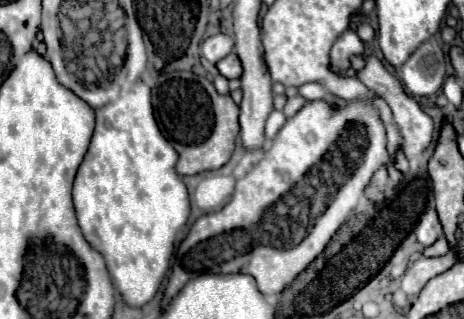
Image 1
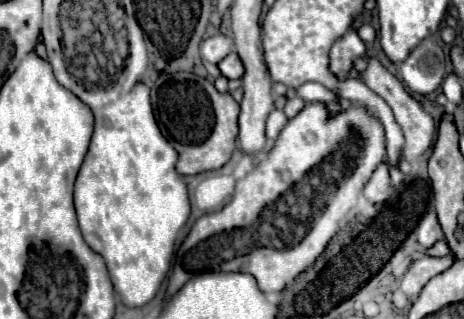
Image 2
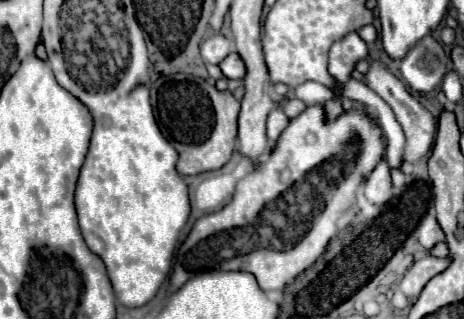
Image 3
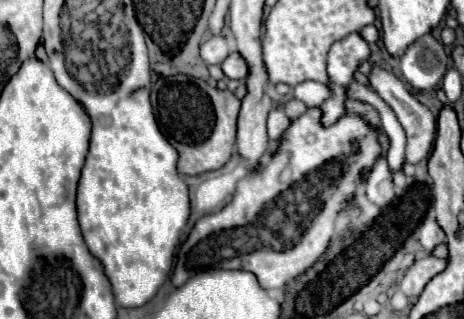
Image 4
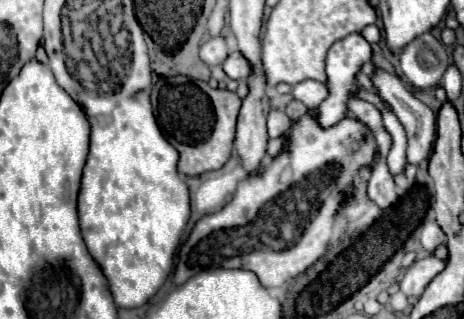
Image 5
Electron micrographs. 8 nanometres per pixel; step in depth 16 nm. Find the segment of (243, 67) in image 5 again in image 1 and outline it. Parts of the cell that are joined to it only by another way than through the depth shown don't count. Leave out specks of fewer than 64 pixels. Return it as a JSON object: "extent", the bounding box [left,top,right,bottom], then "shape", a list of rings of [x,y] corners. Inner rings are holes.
{"extent":[216,52,242,80],"shape":[[[234,52],[228,54],[224,60],[220,60],[220,62],[216,64],[216,68],[218,68],[220,74],[226,76],[228,80],[232,80],[232,78],[240,78],[240,72],[242,72],[242,68],[240,68],[240,60],[238,60],[238,56],[236,56]]]}

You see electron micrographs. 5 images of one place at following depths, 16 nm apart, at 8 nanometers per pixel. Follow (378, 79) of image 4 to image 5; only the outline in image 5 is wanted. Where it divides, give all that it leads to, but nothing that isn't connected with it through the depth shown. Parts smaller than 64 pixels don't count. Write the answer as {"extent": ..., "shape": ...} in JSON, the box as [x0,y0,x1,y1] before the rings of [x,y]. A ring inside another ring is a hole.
{"extent":[372,70,436,164],"shape":[[[376,70],[376,74],[372,76],[374,86],[378,88],[380,96],[392,106],[394,114],[398,116],[398,120],[402,122],[402,126],[406,128],[408,134],[408,162],[410,164],[420,164],[422,160],[426,160],[432,152],[432,142],[434,142],[434,132],[436,132],[436,116],[432,114],[432,110],[420,102],[404,84],[400,78],[388,74],[386,70]]]}

